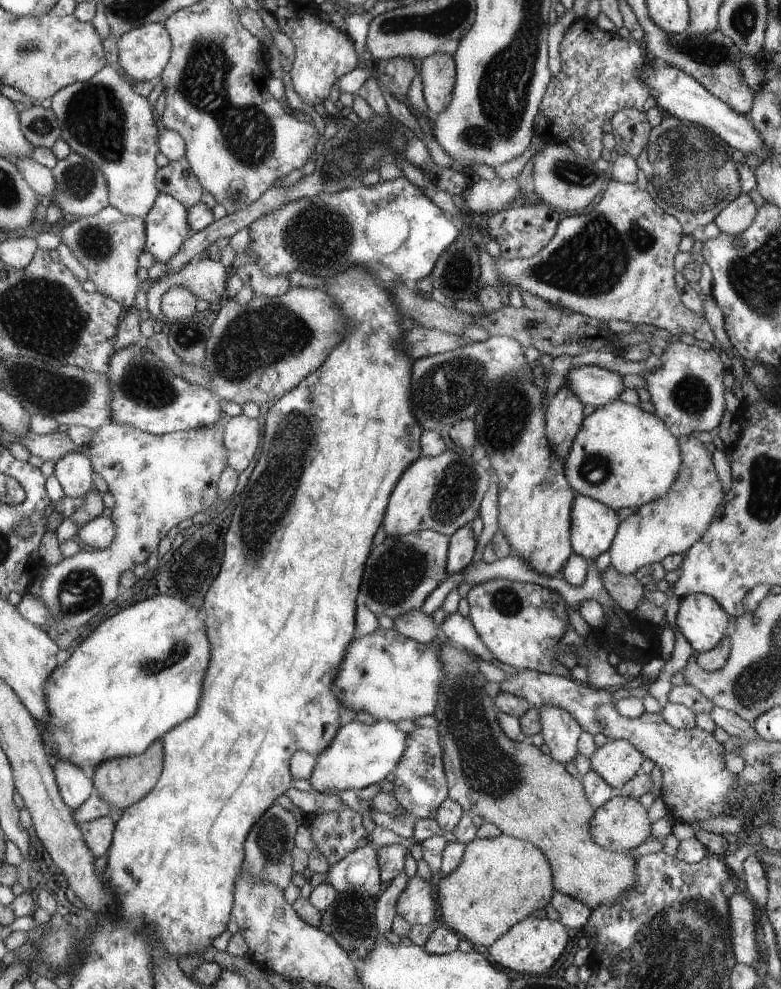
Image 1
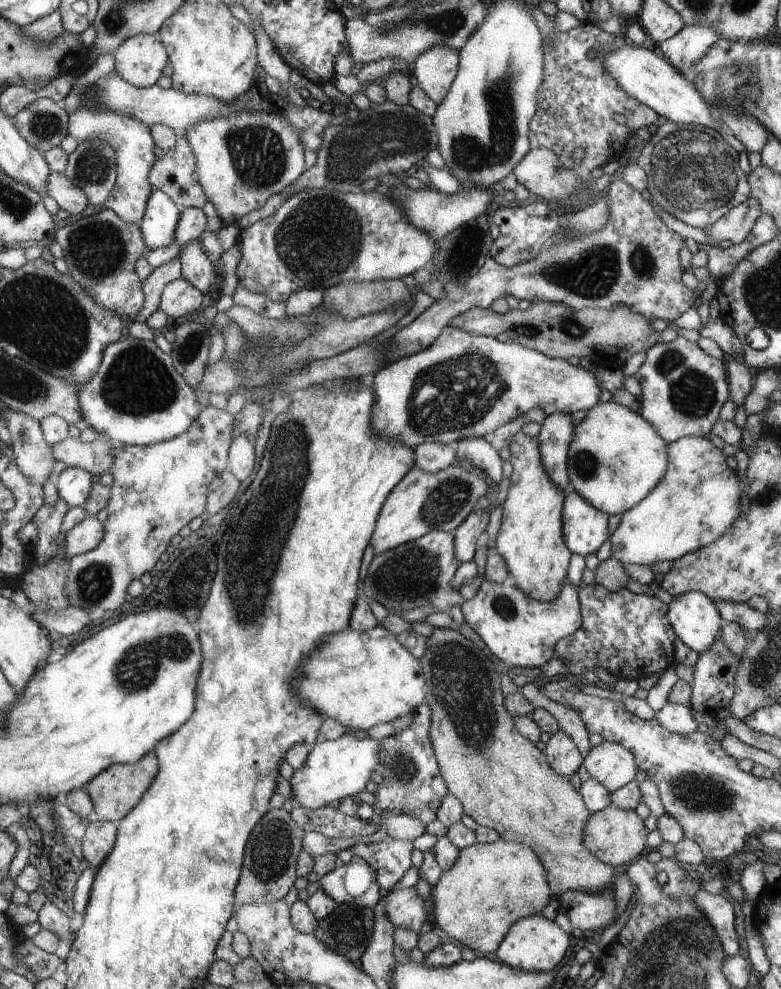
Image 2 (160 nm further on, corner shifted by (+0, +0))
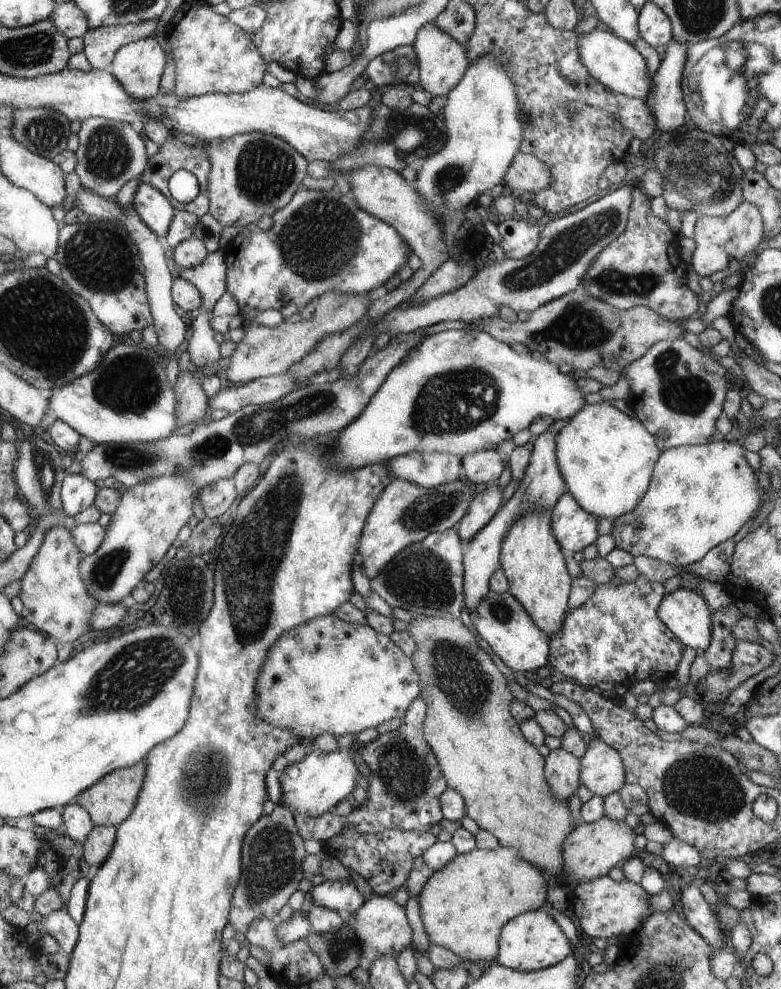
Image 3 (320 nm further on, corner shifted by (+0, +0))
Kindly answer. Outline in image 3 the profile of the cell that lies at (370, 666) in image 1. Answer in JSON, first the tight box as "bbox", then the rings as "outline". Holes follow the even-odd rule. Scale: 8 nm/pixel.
{"bbox":[254,615,420,751],"outline":[[[330,615],[327,617],[315,618],[305,625],[298,625],[295,629],[282,635],[277,640],[277,643],[269,650],[269,656],[265,660],[264,668],[262,668],[260,676],[258,677],[257,700],[254,701],[254,704],[257,715],[262,720],[265,720],[272,726],[291,730],[298,737],[298,742],[302,746],[305,746],[306,750],[311,751],[315,746],[314,742],[316,738],[318,738],[320,734],[324,734],[324,732],[332,734],[332,736],[338,739],[339,736],[344,736],[344,734],[357,735],[363,730],[375,728],[375,726],[390,719],[402,719],[405,712],[409,709],[409,706],[420,696],[420,672],[418,672],[416,664],[411,657],[407,656],[400,647],[394,644],[389,635],[382,634],[366,624],[349,623],[334,615]]]}

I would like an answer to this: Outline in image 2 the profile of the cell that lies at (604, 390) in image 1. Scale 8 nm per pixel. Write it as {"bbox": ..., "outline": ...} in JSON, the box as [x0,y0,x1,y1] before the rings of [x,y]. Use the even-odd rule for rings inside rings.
{"bbox":[371,327,603,449],"outline":[[[448,327],[436,338],[432,345],[426,347],[420,352],[401,358],[396,362],[386,363],[373,377],[371,377],[373,397],[376,402],[373,404],[372,412],[372,428],[380,437],[385,437],[390,441],[396,441],[401,445],[413,449],[422,443],[442,443],[445,445],[456,443],[456,440],[463,439],[479,439],[484,438],[488,432],[494,432],[503,424],[508,424],[512,420],[516,420],[518,416],[526,414],[532,408],[540,407],[541,410],[548,415],[558,413],[559,411],[576,412],[576,410],[590,410],[599,401],[599,396],[603,389],[599,387],[597,378],[590,372],[583,370],[580,366],[573,366],[566,359],[548,358],[541,352],[534,349],[523,347],[520,343],[511,341],[501,342],[496,337],[488,335],[475,335],[460,330],[458,327]]]}

